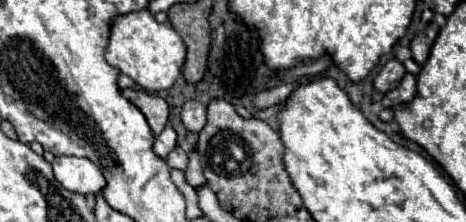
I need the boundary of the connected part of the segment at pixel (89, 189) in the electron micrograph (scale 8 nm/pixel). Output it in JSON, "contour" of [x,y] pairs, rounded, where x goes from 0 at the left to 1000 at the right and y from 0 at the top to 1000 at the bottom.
{"contour":[[[118,707],[114,734],[114,779],[118,779],[118,806],[139,842],[139,851],[152,851],[161,869],[217,869],[221,860],[221,833],[225,833],[225,797],[217,779],[217,761],[195,734],[191,716],[182,707]]]}

